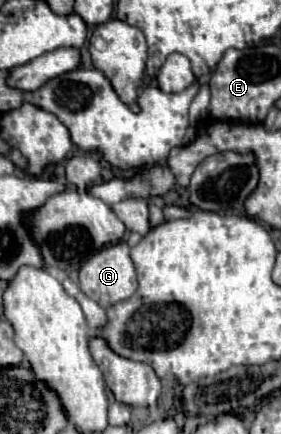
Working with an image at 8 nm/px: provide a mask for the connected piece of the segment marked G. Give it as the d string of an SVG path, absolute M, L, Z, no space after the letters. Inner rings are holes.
M117 243L105 247L99 253L95 253L91 259L87 259L79 271L79 287L87 297L91 297L103 309L109 309L111 305L129 299L137 291L137 275L129 257L129 245Z

